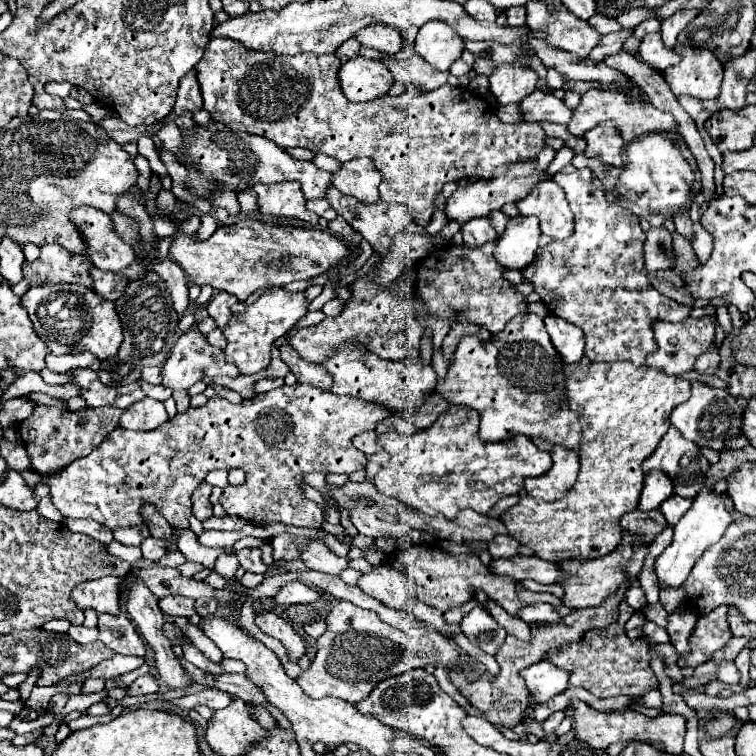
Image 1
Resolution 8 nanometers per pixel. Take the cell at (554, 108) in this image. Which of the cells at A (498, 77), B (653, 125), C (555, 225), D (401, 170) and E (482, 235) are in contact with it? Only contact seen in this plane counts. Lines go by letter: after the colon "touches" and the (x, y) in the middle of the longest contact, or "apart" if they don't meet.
A: touches (526, 96)
B: touches (570, 119)
C: apart
D: touches (532, 122)
E: apart

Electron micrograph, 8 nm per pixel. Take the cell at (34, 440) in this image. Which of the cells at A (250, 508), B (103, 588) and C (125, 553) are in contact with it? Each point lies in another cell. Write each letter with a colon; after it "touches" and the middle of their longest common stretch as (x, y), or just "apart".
A: touches (93, 449)
B: apart
C: apart

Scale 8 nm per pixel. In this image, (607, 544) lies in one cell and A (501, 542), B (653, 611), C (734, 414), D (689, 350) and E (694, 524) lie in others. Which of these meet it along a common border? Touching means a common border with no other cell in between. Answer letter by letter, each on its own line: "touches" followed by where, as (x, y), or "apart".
A: touches (514, 539)
B: apart
C: touches (679, 403)
D: touches (661, 370)
E: apart

